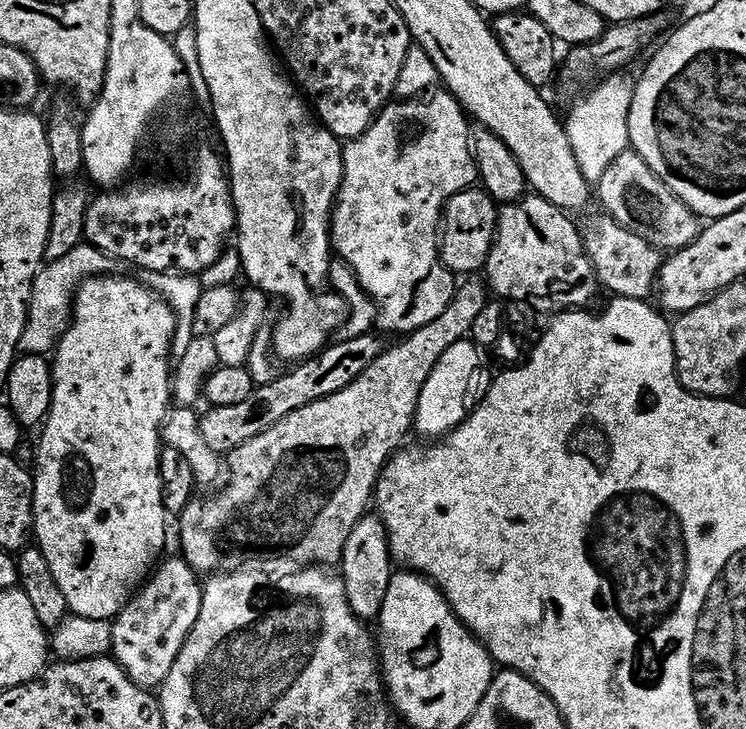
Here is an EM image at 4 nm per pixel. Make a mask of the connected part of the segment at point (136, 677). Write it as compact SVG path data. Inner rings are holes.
M183 558L166 560L151 573L147 583L129 599L110 624L111 659L119 664L137 688L145 690L159 689L166 682L202 610L204 585L198 573Z

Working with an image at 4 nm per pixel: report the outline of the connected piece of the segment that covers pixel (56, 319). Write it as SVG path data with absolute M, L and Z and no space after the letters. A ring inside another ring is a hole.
M82 242L73 247L64 257L51 261L37 273L32 284L31 300L28 303L26 330L19 340L19 353L44 356L55 349L63 330L71 320L73 300L78 287L84 280L97 273L94 271L97 270L98 263L101 268L98 271L101 273L106 274L111 271L109 260L102 259L100 251Z

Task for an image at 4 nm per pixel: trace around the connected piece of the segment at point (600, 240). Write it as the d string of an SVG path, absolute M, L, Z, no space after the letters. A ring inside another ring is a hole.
M603 215L600 224L584 236L584 249L595 273L601 281L606 280L611 295L621 299L643 299L644 288L659 277L663 267L663 255L659 249L646 243L623 227L610 215Z

